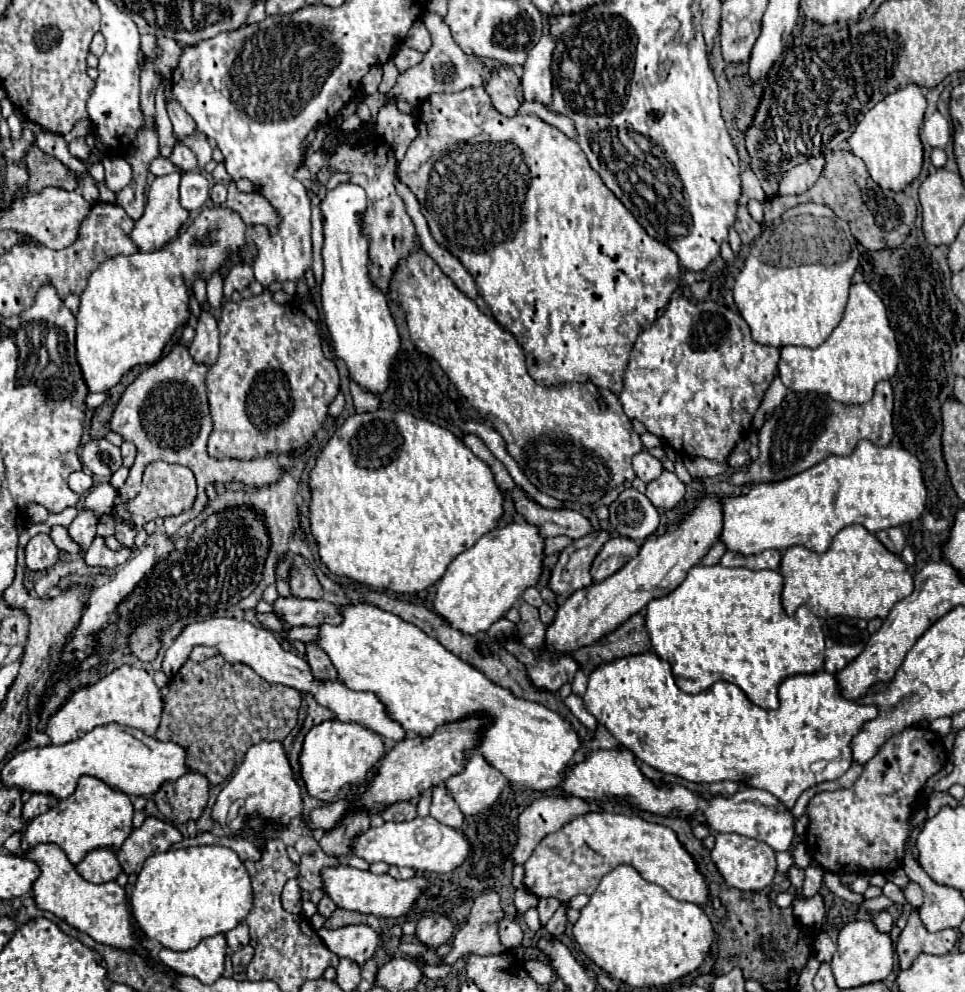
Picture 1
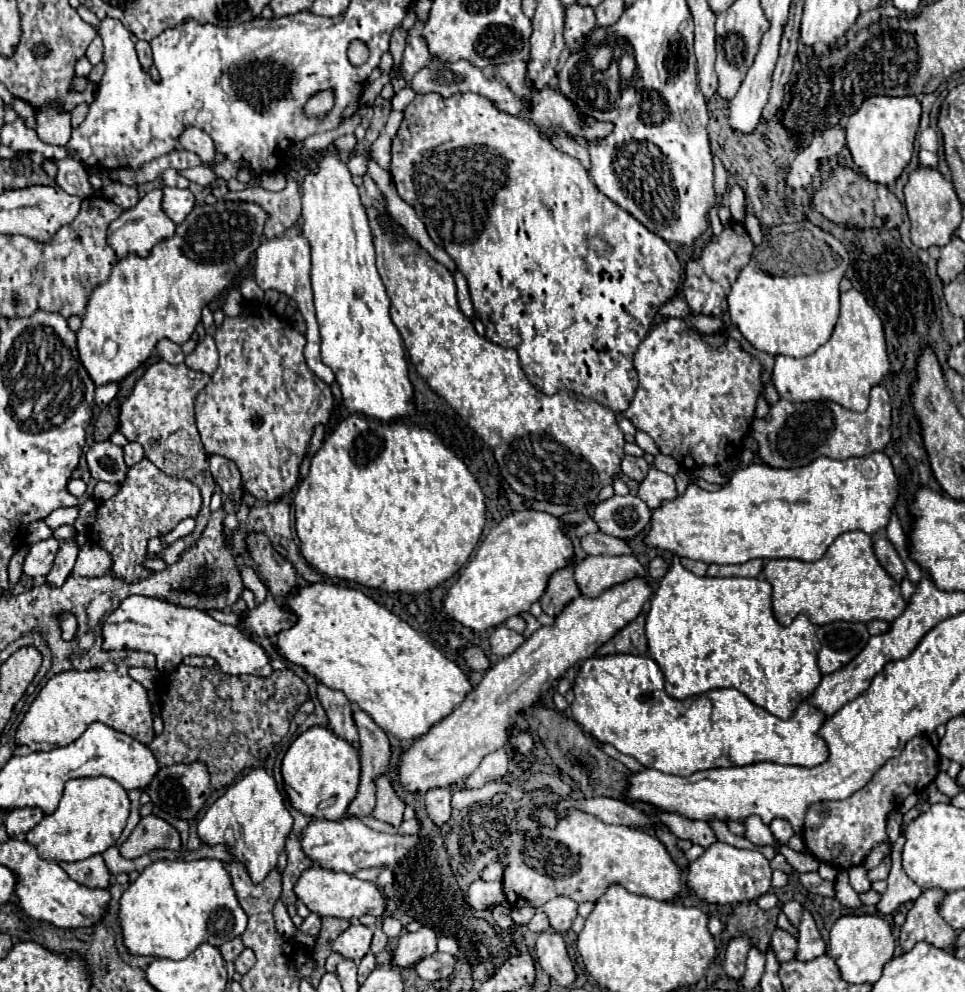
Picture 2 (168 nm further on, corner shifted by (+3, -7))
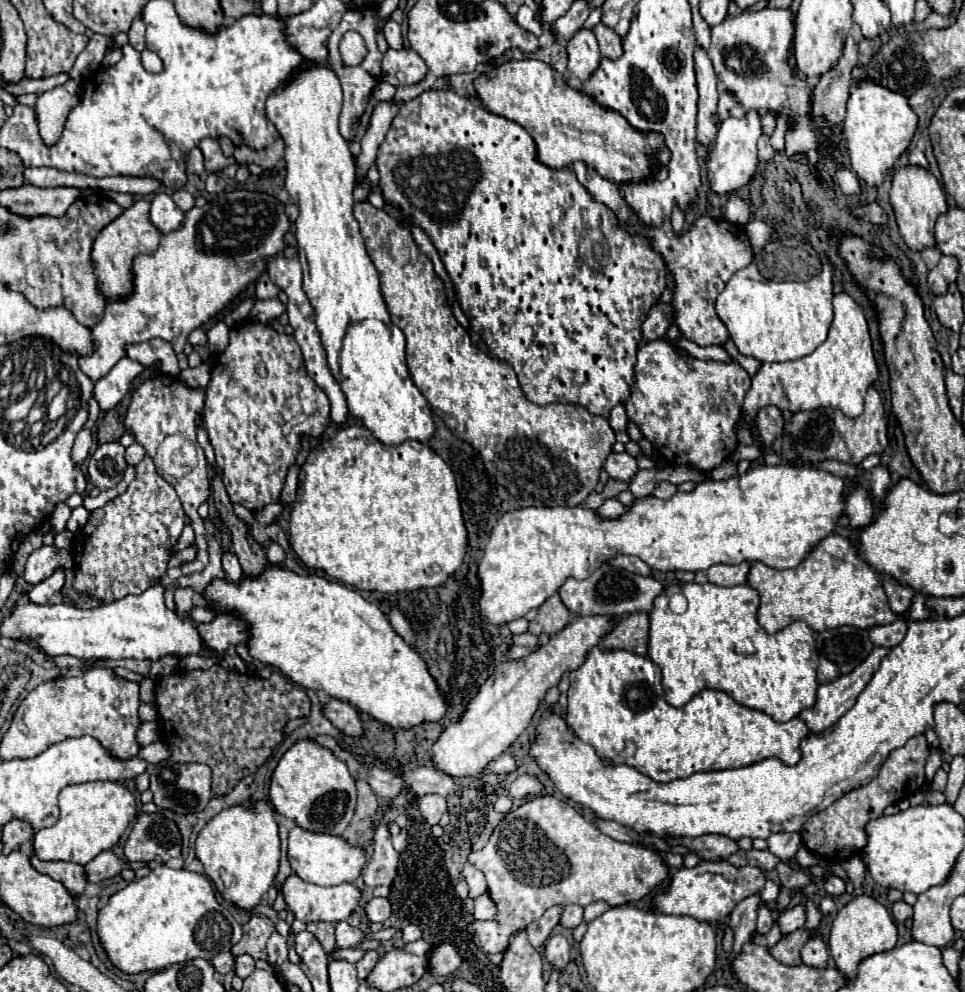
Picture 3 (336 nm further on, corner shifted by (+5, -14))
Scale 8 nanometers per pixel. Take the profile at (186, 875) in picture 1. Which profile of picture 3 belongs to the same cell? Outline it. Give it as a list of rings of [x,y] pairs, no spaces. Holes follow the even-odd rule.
[[[154,866],[144,878],[130,882],[124,890],[116,892],[98,914],[100,942],[116,968],[126,974],[144,970],[162,970],[166,966],[186,962],[192,958],[212,960],[214,954],[228,952],[242,938],[242,926],[230,914],[230,908],[218,902],[214,886],[206,874],[188,870],[172,870],[168,866]]]

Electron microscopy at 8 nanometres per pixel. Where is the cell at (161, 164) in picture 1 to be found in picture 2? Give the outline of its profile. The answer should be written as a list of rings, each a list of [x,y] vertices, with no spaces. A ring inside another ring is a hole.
[[[176,169],[164,171],[162,179],[164,179],[164,185],[168,185],[168,187],[182,187],[182,189],[188,189],[188,185],[190,185],[190,181],[184,179],[182,175],[178,175]]]

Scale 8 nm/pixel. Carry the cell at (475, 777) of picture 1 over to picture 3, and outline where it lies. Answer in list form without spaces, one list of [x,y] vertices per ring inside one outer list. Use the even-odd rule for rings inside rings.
[[[504,752],[500,758],[490,762],[488,770],[494,772],[494,774],[510,774],[510,772],[516,770],[516,764],[514,764],[514,758],[508,752]]]

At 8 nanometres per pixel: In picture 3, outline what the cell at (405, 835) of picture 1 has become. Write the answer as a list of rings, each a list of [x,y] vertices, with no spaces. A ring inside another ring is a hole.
[[[296,826],[290,830],[290,838],[288,838],[288,858],[290,858],[292,870],[302,880],[318,886],[336,886],[344,882],[354,882],[360,876],[366,864],[366,850],[362,846],[350,844],[342,836],[314,834]]]

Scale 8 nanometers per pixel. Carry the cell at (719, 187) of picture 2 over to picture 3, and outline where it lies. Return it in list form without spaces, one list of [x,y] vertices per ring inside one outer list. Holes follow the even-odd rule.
[[[764,8],[760,12],[744,10],[738,16],[726,18],[722,24],[710,30],[712,44],[708,48],[708,56],[714,64],[714,72],[718,76],[718,118],[724,122],[734,116],[740,118],[750,108],[756,108],[760,114],[766,110],[786,112],[792,120],[792,130],[786,132],[786,154],[806,154],[810,164],[820,160],[816,152],[816,136],[818,126],[810,116],[810,86],[802,82],[788,66],[788,46],[794,36],[794,24],[790,10]]]

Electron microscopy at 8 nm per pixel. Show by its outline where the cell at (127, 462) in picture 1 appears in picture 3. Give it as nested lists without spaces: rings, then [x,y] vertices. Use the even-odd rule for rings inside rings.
[[[132,444],[130,448],[126,448],[126,462],[130,466],[136,466],[144,456],[146,456],[146,452],[144,452],[144,448],[140,444]]]

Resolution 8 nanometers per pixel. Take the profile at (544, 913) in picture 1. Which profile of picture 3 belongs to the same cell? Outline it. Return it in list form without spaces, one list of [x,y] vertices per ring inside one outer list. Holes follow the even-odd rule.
[[[552,906],[544,912],[542,918],[534,920],[528,928],[526,928],[526,934],[528,934],[528,940],[534,948],[540,948],[552,934],[552,928],[558,924],[558,918],[560,918],[560,912],[562,908],[560,906]]]

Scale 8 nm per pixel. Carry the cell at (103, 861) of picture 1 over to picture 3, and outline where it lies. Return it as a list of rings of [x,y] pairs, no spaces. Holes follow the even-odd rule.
[[[32,856],[32,866],[38,872],[48,874],[50,878],[62,882],[68,888],[68,892],[72,892],[72,894],[82,894],[88,884],[84,866],[74,864],[74,862],[42,862],[36,856]]]

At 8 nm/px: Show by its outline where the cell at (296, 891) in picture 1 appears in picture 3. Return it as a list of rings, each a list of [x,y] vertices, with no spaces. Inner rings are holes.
[[[274,930],[268,940],[268,962],[274,968],[280,968],[280,964],[286,960],[288,960],[288,936],[282,936]]]

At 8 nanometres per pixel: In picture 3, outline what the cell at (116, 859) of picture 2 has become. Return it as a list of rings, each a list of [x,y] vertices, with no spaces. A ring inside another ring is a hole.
[[[106,850],[106,852],[100,852],[94,860],[90,860],[84,870],[88,874],[88,882],[104,882],[108,878],[114,878],[118,876],[122,870],[130,868],[130,870],[138,870],[138,868],[144,868],[148,866],[146,862],[124,862],[120,858],[116,858],[112,854],[112,850]]]

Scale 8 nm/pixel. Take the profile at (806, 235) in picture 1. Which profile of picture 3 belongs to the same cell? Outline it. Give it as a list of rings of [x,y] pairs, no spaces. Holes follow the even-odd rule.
[[[790,238],[786,244],[778,242],[768,242],[748,268],[738,270],[716,300],[718,318],[726,324],[740,354],[754,356],[760,362],[790,362],[812,354],[826,340],[832,322],[832,266],[824,264],[818,252],[802,240]]]

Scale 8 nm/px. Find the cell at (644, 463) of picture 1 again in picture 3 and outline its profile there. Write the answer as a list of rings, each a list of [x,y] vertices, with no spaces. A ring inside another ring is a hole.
[[[612,452],[604,464],[606,472],[610,474],[610,478],[614,480],[622,480],[622,482],[630,482],[634,478],[634,474],[638,472],[638,462],[634,456],[622,452],[622,454],[616,454]]]

